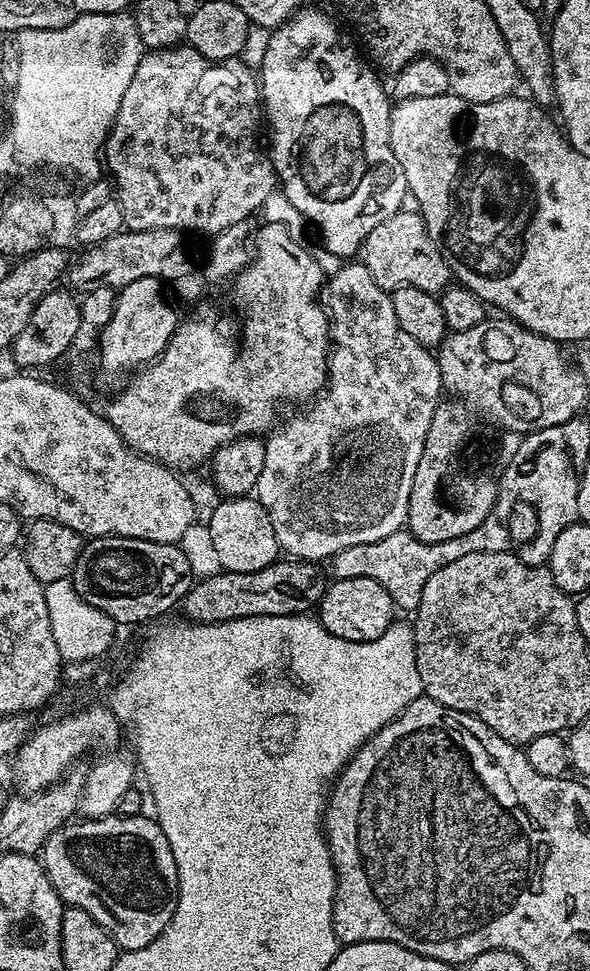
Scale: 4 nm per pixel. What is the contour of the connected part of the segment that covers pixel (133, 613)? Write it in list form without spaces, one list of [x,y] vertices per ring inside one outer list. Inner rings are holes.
[[[125,536],[89,539],[78,554],[71,577],[74,590],[90,606],[102,610],[117,625],[144,624],[183,601],[194,575],[179,543],[163,544]]]

